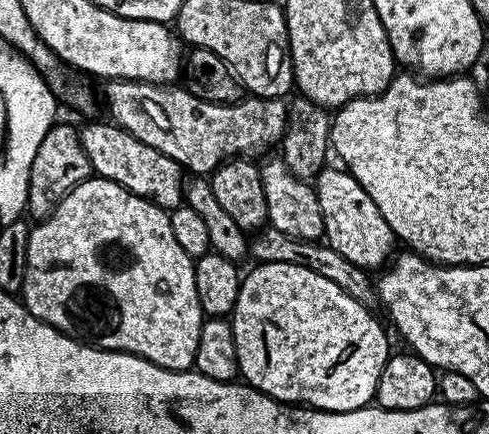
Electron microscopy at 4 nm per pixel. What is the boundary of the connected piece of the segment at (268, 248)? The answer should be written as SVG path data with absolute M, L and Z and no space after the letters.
M266 225L252 235L249 243L249 254L252 257L257 257L258 263L299 264L299 268L311 268L311 272L319 272L319 276L331 280L331 284L339 284L339 288L343 288L343 292L347 292L347 296L351 296L356 302L366 306L368 310L376 311L378 309L377 287L370 271L363 266L351 264L351 260L339 256L339 252L335 252L335 248L331 248L324 241L299 240L279 232L271 225Z

